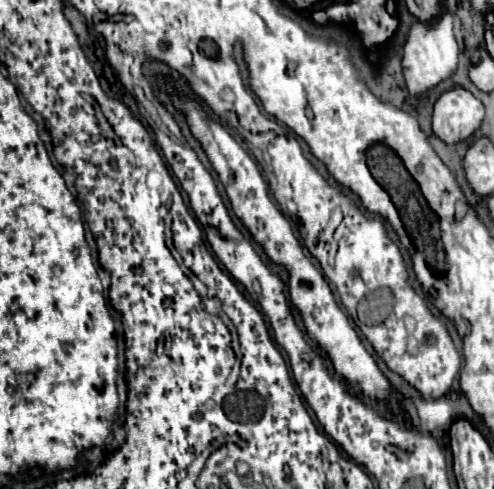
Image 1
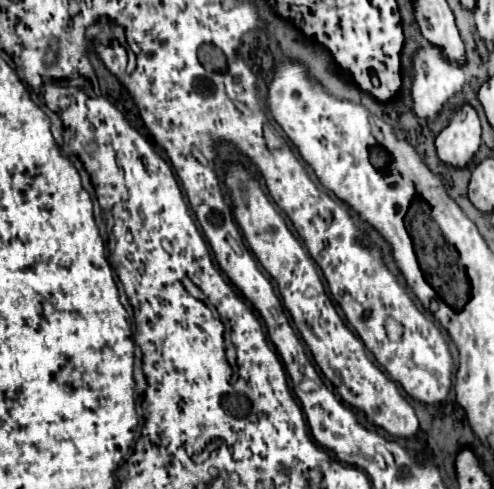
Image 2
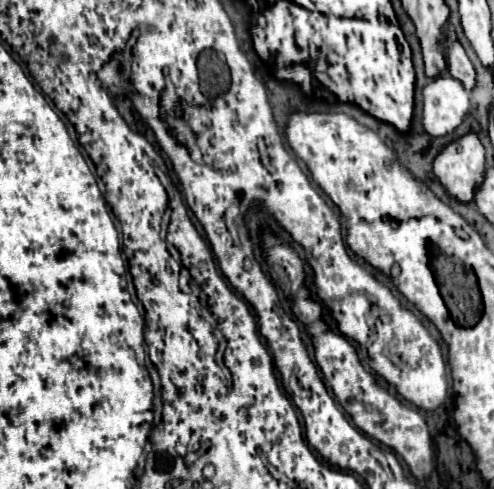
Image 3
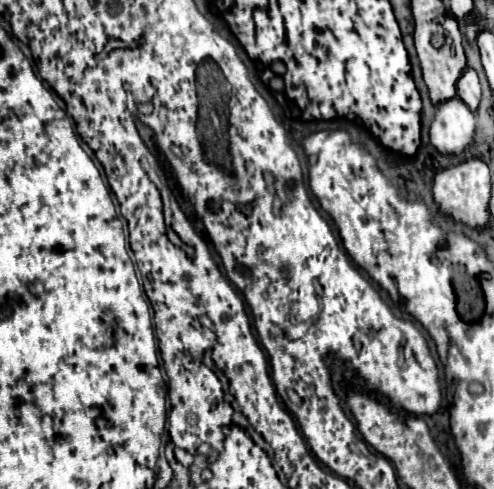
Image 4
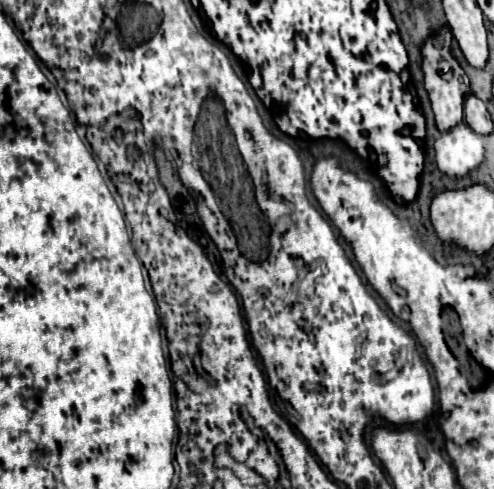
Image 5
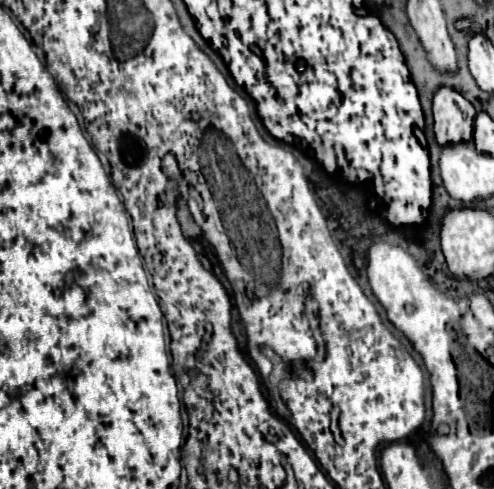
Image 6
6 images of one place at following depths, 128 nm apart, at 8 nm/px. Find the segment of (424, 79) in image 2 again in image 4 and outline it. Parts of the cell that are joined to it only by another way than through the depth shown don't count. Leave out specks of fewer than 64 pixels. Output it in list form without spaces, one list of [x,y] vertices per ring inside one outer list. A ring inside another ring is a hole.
[[[458,96],[436,106],[436,116],[430,126],[430,142],[442,156],[458,156],[464,150],[468,150],[474,140],[474,132],[476,132],[476,118],[470,112],[470,108],[464,108],[464,104],[460,104]]]

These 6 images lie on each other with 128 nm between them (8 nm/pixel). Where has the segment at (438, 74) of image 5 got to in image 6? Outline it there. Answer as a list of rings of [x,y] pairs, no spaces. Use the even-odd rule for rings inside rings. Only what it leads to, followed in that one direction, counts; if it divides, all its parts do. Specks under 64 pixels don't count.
[[[440,88],[434,96],[434,134],[442,148],[468,142],[474,136],[474,106],[456,90]]]

